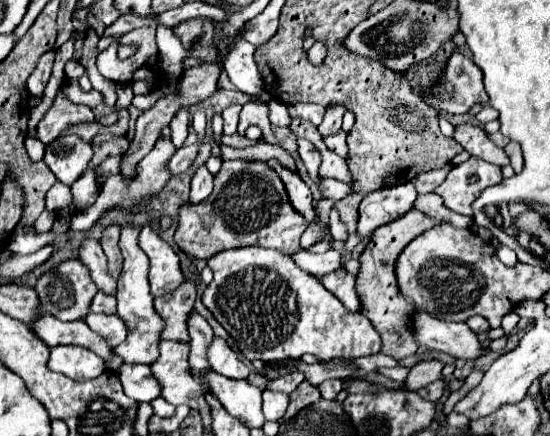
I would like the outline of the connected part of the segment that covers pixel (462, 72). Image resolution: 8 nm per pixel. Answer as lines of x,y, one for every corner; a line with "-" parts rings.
457,47
453,51
453,55
447,59
437,83
429,89
423,89
423,87
417,87
415,93
433,109
437,109
439,113
447,113
447,115
461,115
461,113
467,113
473,105
481,103
485,105
489,101
487,93
485,93
485,87
483,87
483,73
481,69
469,59
465,57

